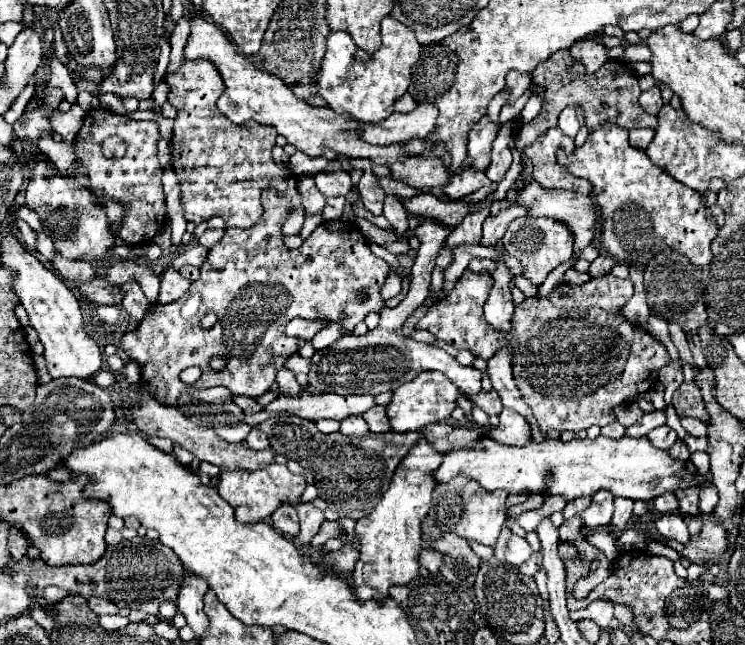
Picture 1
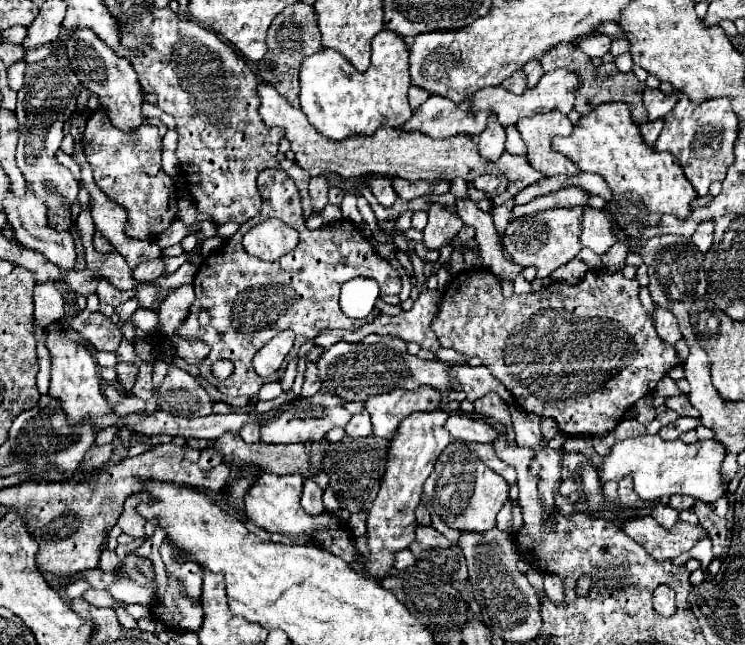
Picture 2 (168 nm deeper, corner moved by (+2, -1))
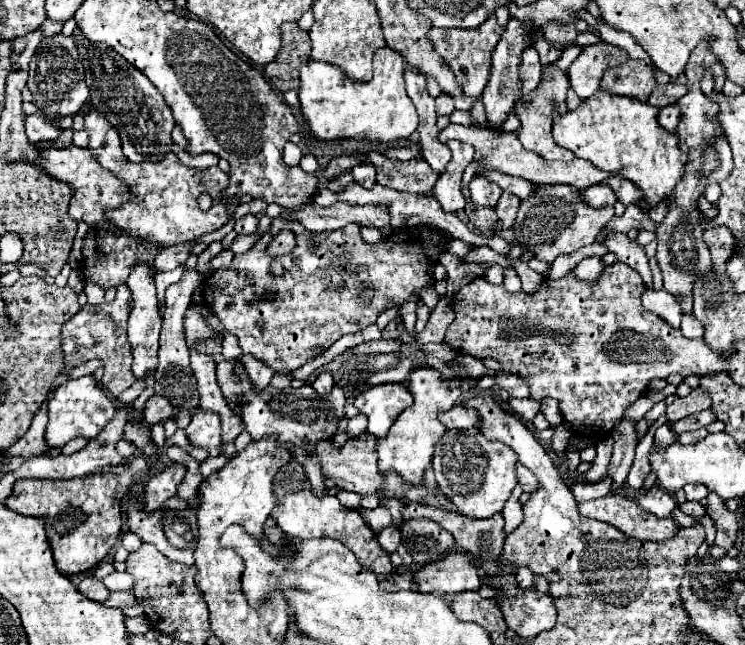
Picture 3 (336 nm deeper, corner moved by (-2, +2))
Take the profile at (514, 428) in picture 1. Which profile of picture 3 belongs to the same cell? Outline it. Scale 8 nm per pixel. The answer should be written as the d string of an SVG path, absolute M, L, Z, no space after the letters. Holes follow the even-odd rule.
M454 406L446 412L438 414L438 420L446 426L446 428L476 428L478 426L478 412L474 412L472 408L464 408L464 406Z

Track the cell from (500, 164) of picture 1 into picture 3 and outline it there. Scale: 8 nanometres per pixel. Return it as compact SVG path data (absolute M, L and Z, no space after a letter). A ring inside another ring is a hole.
M474 176L468 188L470 188L470 200L478 206L496 206L502 194L502 190L496 184L490 184L480 176Z

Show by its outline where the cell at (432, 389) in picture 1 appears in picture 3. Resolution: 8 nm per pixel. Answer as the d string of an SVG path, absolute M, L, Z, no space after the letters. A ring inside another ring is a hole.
M380 384L360 392L354 406L368 416L368 432L376 438L386 436L402 410L412 404L412 394L404 384Z

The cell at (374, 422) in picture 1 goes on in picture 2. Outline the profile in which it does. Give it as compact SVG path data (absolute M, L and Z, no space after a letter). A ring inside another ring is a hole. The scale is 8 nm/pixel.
M366 411L352 415L350 423L346 425L346 433L350 437L370 437L372 435L372 427L370 427L370 415L366 415Z

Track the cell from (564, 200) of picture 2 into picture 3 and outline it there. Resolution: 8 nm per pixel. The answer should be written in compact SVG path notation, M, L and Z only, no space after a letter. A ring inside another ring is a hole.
M598 184L598 186L590 186L586 190L580 190L582 198L594 206L594 208L602 208L602 206L614 206L616 204L616 194L608 184Z

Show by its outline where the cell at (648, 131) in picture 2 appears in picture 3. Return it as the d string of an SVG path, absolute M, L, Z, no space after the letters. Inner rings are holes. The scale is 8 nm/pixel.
M670 104L666 108L660 110L660 116L658 116L658 122L662 128L666 128L668 132L674 132L676 126L678 126L678 120L680 120L680 112L678 112L678 104Z

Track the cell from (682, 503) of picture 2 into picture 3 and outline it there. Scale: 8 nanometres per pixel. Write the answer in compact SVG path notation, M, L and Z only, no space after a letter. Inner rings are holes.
M688 484L688 486L684 486L684 492L686 492L688 500L702 500L704 496L710 494L710 490L704 484Z

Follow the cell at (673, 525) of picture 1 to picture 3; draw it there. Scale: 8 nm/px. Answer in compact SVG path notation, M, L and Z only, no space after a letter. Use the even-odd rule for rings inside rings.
M652 486L646 494L640 492L640 496L636 498L636 504L652 514L656 514L658 518L668 518L670 512L676 506L676 500L670 492L662 492L662 488Z

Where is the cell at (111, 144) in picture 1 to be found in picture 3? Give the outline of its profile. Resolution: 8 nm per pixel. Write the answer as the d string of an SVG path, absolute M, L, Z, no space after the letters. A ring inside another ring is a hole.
M88 108L84 112L84 130L90 134L88 148L94 152L98 162L106 170L114 172L120 180L124 180L138 198L138 202L128 202L122 208L110 212L110 220L124 232L160 242L162 246L174 246L198 238L206 232L214 232L228 222L228 204L226 200L222 200L222 192L228 184L228 174L224 174L218 166L210 166L204 170L182 166L176 154L168 154L162 162L156 164L132 164L122 154L118 132L94 108ZM200 194L208 194L212 198L210 210L202 210L198 206Z

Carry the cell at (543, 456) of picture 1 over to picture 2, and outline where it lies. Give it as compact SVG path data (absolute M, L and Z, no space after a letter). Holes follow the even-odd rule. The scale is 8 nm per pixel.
M640 435L640 437L616 441L616 445L610 447L610 453L602 455L600 467L596 467L590 457L574 451L562 451L562 465L572 477L578 477L582 463L588 463L592 469L596 469L602 483L632 477L634 493L642 501L658 501L662 497L672 497L678 493L678 495L696 497L704 503L712 503L718 497L726 495L728 489L720 477L720 465L724 461L724 455L726 455L724 447L714 439L684 445L680 439L664 441L658 435Z

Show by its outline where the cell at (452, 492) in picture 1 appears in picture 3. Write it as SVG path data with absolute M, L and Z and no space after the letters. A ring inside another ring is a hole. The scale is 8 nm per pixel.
M468 428L462 432L448 430L442 440L434 446L432 468L436 474L438 488L450 496L454 506L470 518L490 518L498 514L506 500L510 498L512 488L516 486L516 464L518 456L514 450L502 442L486 440L478 428Z

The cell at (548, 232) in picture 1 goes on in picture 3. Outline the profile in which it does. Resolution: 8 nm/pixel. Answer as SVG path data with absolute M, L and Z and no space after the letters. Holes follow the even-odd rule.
M534 184L534 196L528 196L520 202L520 210L514 222L514 240L526 240L526 248L542 262L554 262L560 254L572 254L574 250L594 244L598 232L604 228L608 220L614 218L614 208L590 208L582 198L578 188L570 188L568 184Z

